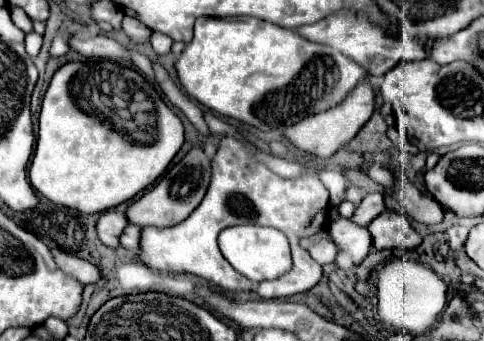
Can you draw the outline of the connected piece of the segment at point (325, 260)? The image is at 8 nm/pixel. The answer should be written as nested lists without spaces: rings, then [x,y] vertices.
[[[327,228],[317,230],[317,232],[311,236],[311,238],[313,238],[313,246],[309,248],[311,258],[313,258],[315,262],[319,262],[321,266],[323,266],[323,264],[331,264],[331,262],[335,260],[335,256],[337,256],[335,244],[329,242],[329,240],[325,238],[325,234],[327,234]]]

